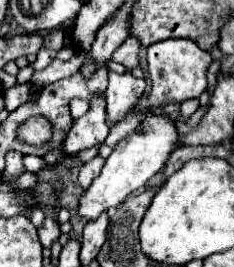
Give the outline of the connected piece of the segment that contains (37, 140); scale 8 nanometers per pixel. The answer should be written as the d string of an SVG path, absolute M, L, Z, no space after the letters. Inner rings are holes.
M44 116L28 118L18 128L18 140L30 146L44 146L52 138L52 128L54 124Z

